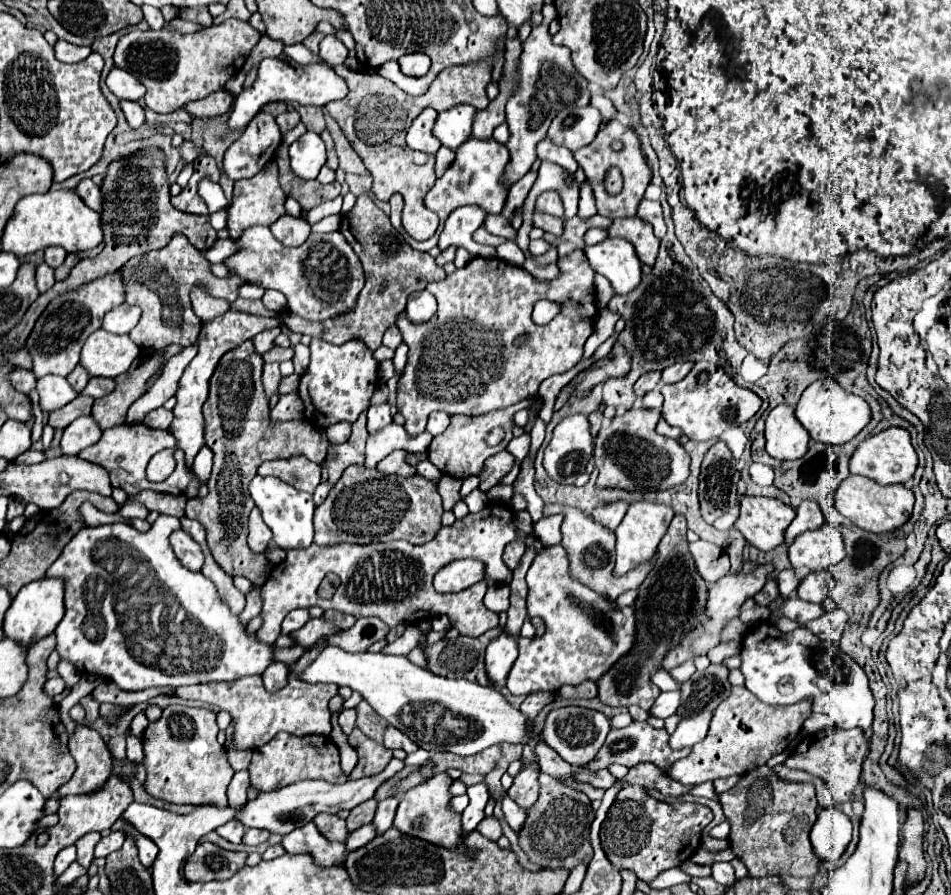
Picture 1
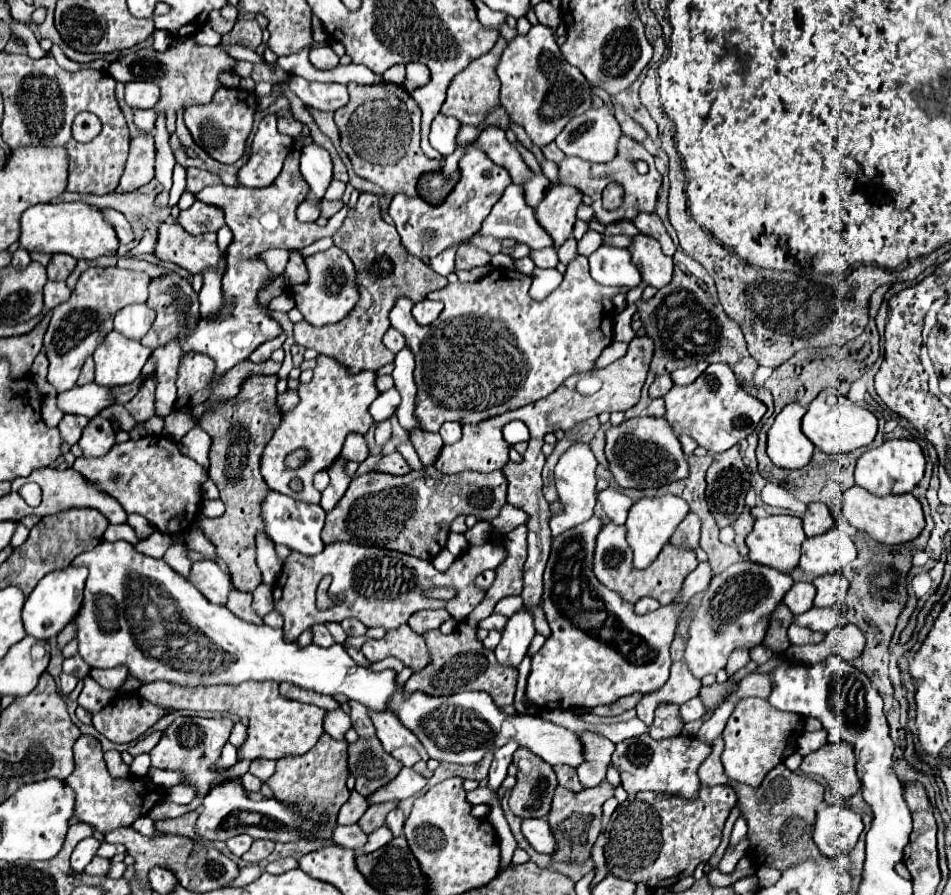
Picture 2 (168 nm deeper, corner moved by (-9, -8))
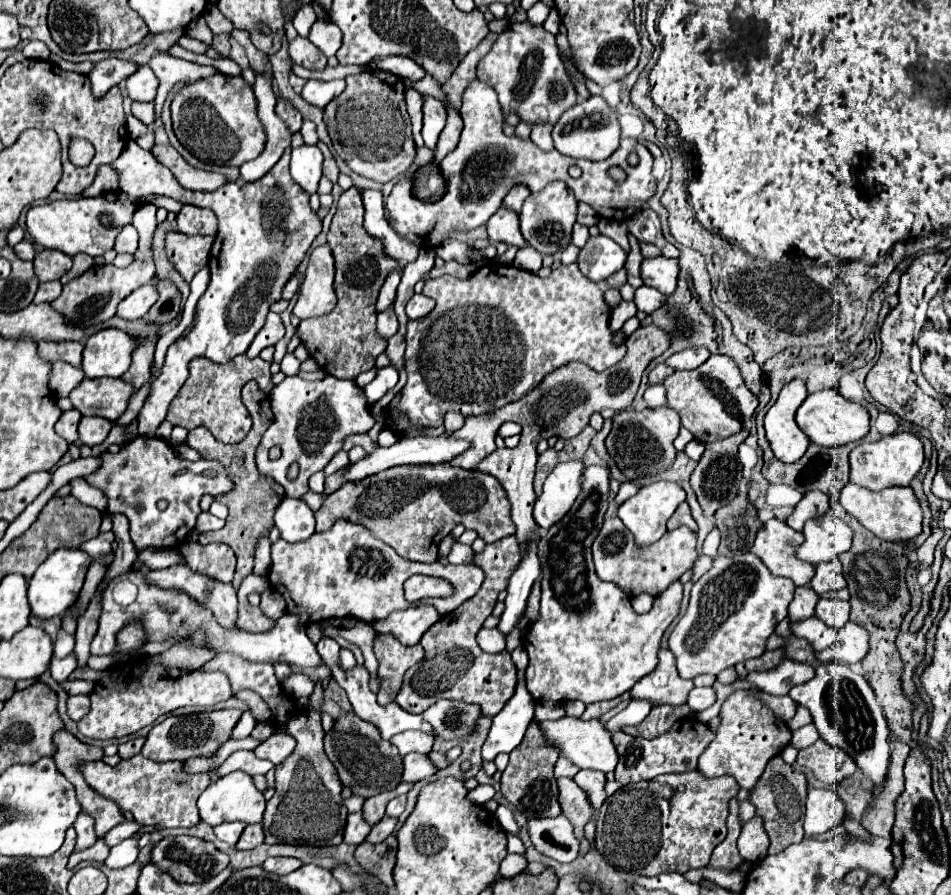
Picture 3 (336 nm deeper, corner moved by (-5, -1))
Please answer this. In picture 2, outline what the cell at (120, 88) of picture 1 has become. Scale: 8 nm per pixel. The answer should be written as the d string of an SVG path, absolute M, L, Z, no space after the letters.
M134 81L126 85L126 103L132 109L152 109L160 99L158 85L150 81Z

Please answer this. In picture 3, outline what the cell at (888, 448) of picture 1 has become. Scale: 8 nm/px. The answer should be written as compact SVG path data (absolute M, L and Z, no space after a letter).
M890 434L870 444L858 444L850 452L850 480L858 486L864 486L868 490L884 490L888 486L908 486L910 480L918 474L920 466L924 462L924 450L922 442L910 434Z

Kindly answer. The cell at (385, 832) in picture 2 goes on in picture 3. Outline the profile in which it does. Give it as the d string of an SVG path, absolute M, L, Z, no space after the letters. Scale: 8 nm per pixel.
M384 816L378 824L374 824L372 826L372 830L370 830L370 834L368 834L368 842L372 842L372 844L378 844L378 842L384 842L392 832L394 832L394 828L396 828L396 818L388 818L388 816Z

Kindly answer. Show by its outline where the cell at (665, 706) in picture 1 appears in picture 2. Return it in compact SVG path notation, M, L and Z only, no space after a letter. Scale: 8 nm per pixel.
M694 697L694 699L686 701L684 705L680 705L680 715L682 715L684 723L696 721L696 719L700 719L704 713L706 713L706 707L704 707L704 703L702 703L700 697Z

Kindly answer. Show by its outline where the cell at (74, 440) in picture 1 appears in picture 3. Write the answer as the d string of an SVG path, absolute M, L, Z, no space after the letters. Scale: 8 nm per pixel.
M84 416L80 420L80 426L78 426L78 434L80 434L80 440L82 444L86 446L98 446L106 440L108 432L112 428L112 422L106 420L106 418L98 418L98 416Z

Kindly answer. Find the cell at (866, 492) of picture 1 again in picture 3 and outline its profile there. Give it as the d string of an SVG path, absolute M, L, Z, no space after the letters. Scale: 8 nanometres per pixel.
M848 482L842 488L840 504L844 506L844 510L848 514L852 514L856 520L860 520L870 532L874 532L882 540L890 540L890 542L912 540L914 536L918 536L922 532L922 508L910 486L906 486L906 488L894 486L894 488L886 488L880 492L872 492L854 482Z

